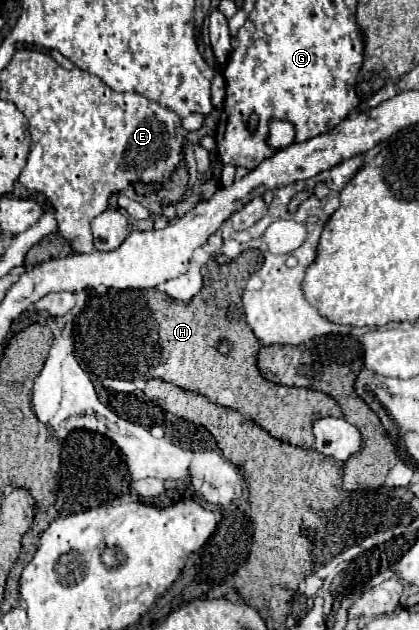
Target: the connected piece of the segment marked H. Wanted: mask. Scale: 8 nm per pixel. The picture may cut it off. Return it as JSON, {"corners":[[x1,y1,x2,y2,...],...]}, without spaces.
{"corners":[[248,250,248,252,240,254,236,260,232,260,230,264,224,264,224,266,220,266,220,264,216,264,216,262,206,264,206,268,204,268,204,286,202,286,202,290,200,290,190,302,176,302,176,300,172,300,170,296,166,296,164,292,158,292,156,288,124,290,124,292,114,292,114,290,112,290,112,292,108,292,108,294,104,294,104,296,90,296,86,308,84,308,82,314,78,316,78,334,80,334,80,338,82,338,82,342,76,342,76,348,74,348,76,358,78,358,78,364,80,362,82,370,86,368,86,371,84,370,86,374,88,374,87,372,92,372,94,376,98,376,102,381,105,379,105,383,117,385,118,392,135,392,135,385,128,380,136,380,136,378,140,378,140,380,160,378,160,380,164,380,164,382,172,382,172,384,176,384,176,386,180,386,180,388,184,388,184,390,190,390,190,392,196,392,196,394,206,396,206,398,208,398,210,402,214,402,214,404,220,404,220,406,234,408,234,410,242,412,244,416,248,416,250,420,254,420,260,428,264,428,268,434,272,434,274,438,278,438,278,440,282,440,282,442,288,442,288,444,300,446,300,448,314,448,314,436,312,436,312,422,314,422,314,418,316,418,316,416,318,416,318,418,326,418,326,416,342,418,344,414,342,414,342,408,338,406,338,402,336,402,334,398,330,398,328,394,324,394,324,392,302,390,302,388,288,388,288,386,280,386,280,384,274,384,274,382,270,382,270,380,264,380,264,378,260,376,260,372,258,372,258,368,256,368,256,356,258,356,258,350,260,350,260,342,256,340,252,328,248,328,248,322,244,320,244,308,242,308,242,300,240,300,242,290,244,290,244,284,248,282,248,278,244,280,244,274,250,276,250,274,254,274,260,266,262,266,262,252,260,252,260,250]]}

